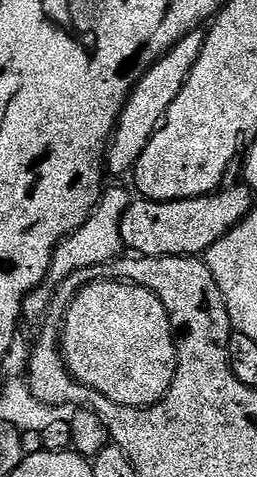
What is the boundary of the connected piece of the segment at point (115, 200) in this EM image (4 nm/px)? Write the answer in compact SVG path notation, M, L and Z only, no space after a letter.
M107 186L89 219L77 231L70 233L58 243L54 249L48 275L22 300L22 316L27 322L38 323L45 318L48 307L54 302L54 294L58 292L60 283L64 283L64 279L72 271L84 266L98 266L100 263L114 261L123 256L126 248L120 233L120 223L123 222L124 211L130 206L132 200L131 190L128 187L127 189Z

